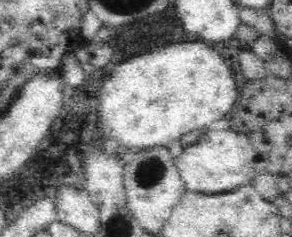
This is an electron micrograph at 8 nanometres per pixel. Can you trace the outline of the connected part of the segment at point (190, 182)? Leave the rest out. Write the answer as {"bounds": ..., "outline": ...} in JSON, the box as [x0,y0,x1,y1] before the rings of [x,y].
{"bounds":[174,128,255,194],"outline":[[[231,128],[227,130],[211,130],[203,134],[195,144],[189,144],[183,148],[176,148],[174,151],[174,165],[177,167],[181,180],[185,185],[185,190],[194,193],[217,194],[225,191],[232,191],[242,184],[249,183],[255,168],[252,161],[254,160],[254,148],[249,138],[242,133],[237,133]]]}

